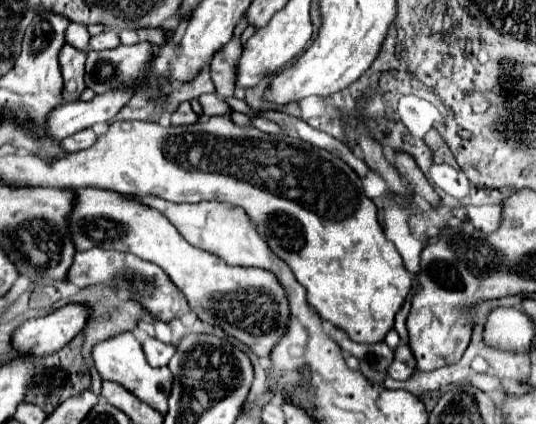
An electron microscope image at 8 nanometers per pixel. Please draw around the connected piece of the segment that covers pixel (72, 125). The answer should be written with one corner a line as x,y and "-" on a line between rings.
123,87
117,91
105,91
103,95
95,95
87,103
65,103
47,117
47,131
55,139
65,139
97,123
109,123
121,111
121,107
133,97
133,93
135,87

